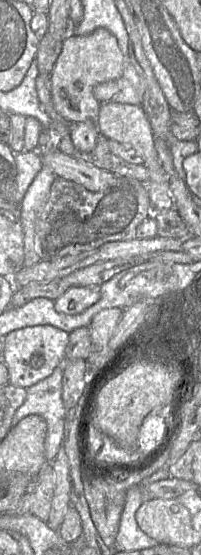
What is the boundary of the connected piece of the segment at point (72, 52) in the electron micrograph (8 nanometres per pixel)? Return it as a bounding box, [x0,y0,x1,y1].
[51,28,124,123]

